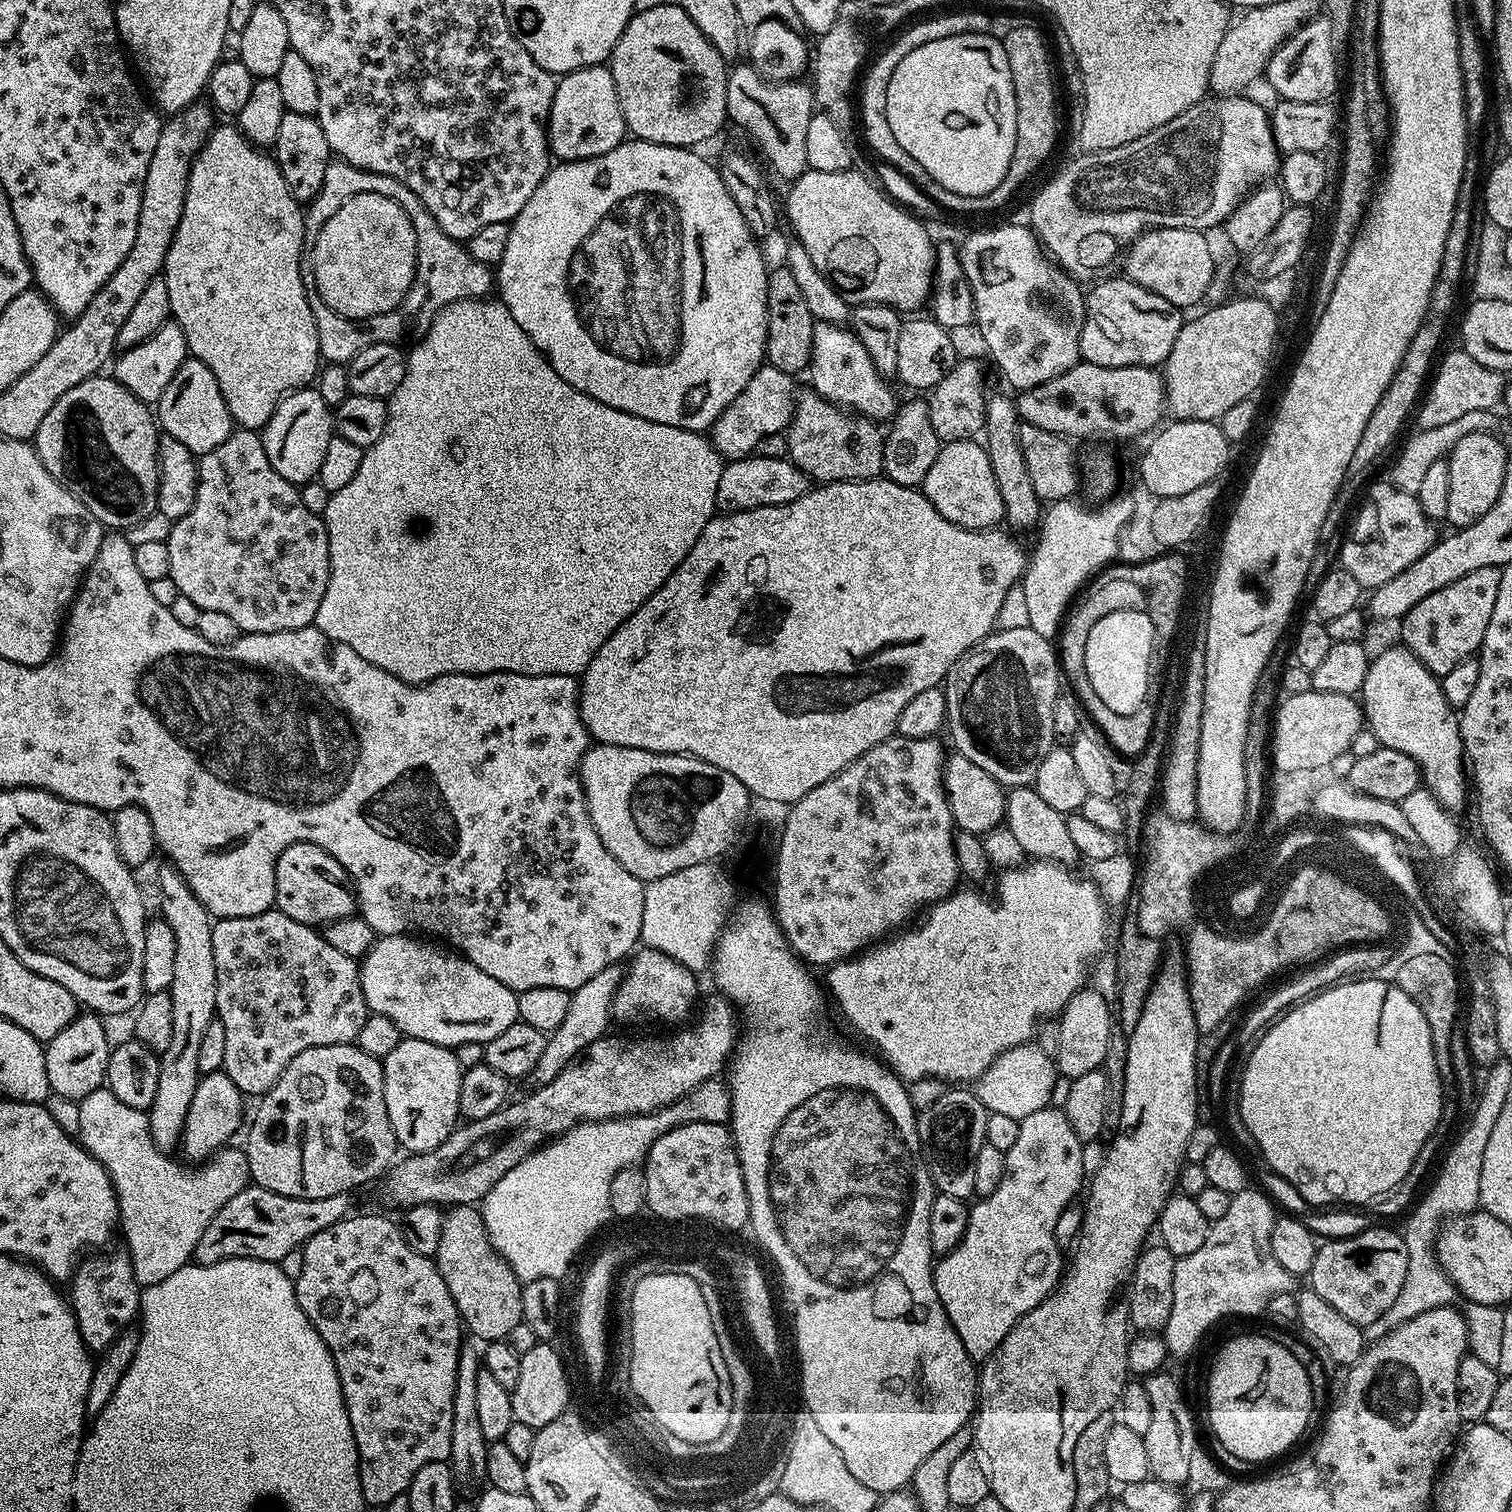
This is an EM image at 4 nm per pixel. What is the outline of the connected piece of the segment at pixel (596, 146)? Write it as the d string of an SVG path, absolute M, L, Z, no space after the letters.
M595 64L563 73L548 115L548 146L557 161L589 160L614 150L626 139L624 115L618 102L611 67Z

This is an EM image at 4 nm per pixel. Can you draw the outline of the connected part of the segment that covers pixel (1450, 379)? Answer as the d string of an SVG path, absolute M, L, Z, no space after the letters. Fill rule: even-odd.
M1463 350L1446 352L1439 357L1434 368L1434 375L1418 404L1418 416L1420 412L1420 423L1418 424L1421 429L1454 422L1454 418L1459 418L1462 414L1469 413L1470 410L1482 410L1487 413L1495 409L1504 399L1505 373L1495 372L1482 366L1482 362L1470 358L1470 354Z

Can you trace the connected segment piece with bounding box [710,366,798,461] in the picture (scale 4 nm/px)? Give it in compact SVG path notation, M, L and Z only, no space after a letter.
M761 366L746 382L746 390L722 410L719 418L712 423L710 439L717 452L725 461L742 460L756 451L758 442L766 435L780 434L792 421L792 412L796 408L797 389L792 389L793 377L787 372L771 366Z

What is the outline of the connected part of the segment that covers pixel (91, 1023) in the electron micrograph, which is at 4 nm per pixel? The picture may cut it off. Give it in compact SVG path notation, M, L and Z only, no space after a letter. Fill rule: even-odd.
M77 1014L55 1038L47 1041L44 1057L46 1058L46 1078L48 1087L62 1098L79 1102L94 1090L98 1090L108 1075L108 1032L104 1029L105 1021L96 1014Z

